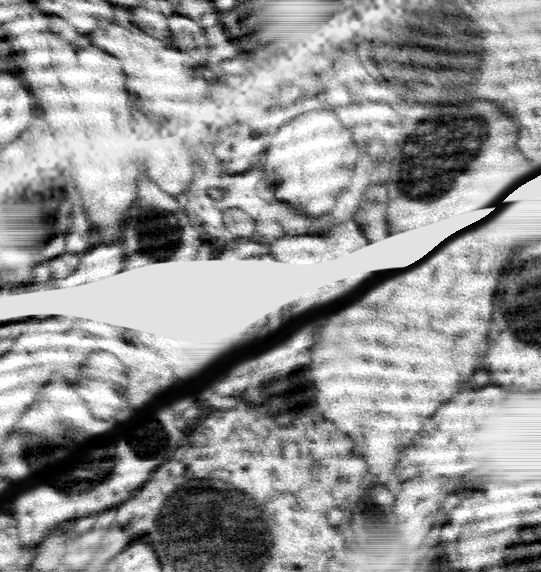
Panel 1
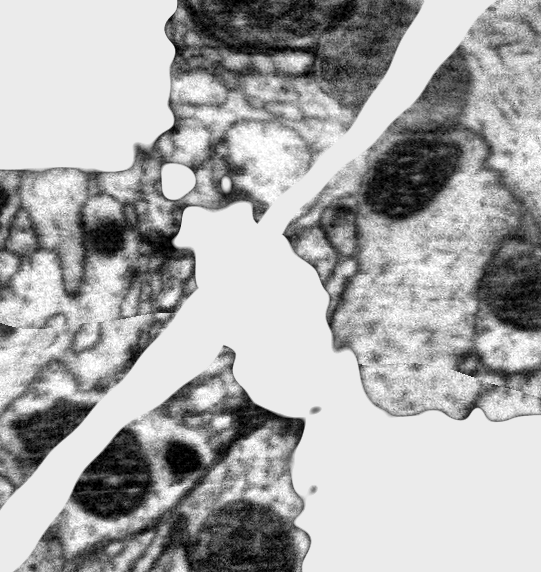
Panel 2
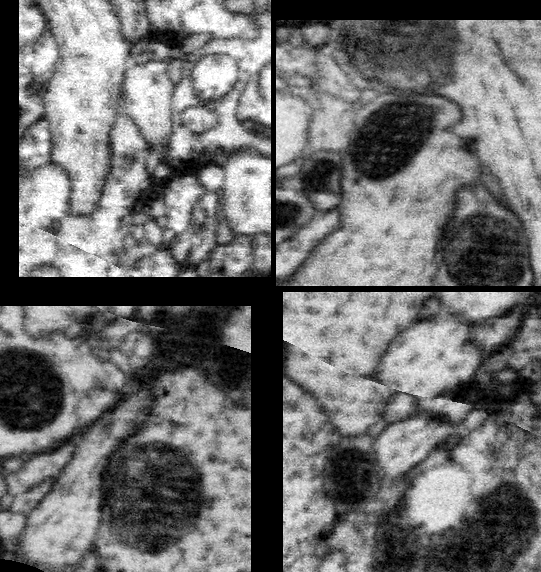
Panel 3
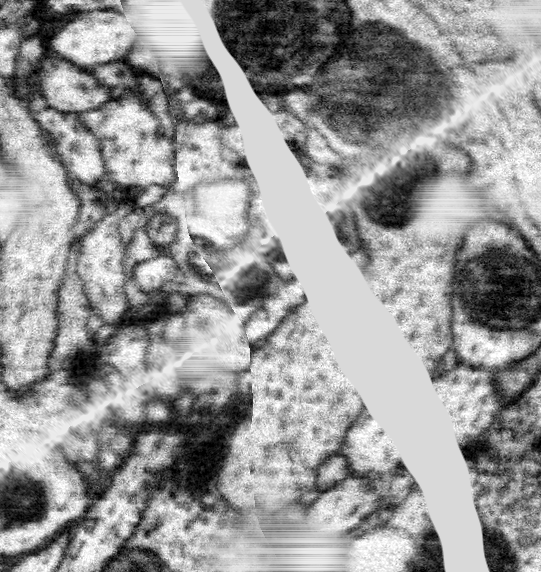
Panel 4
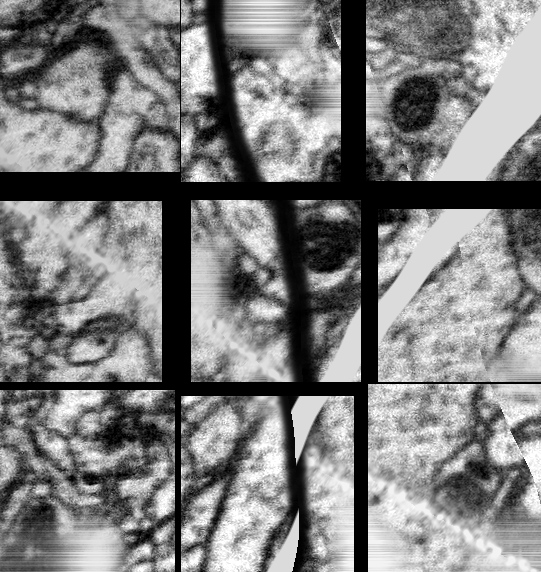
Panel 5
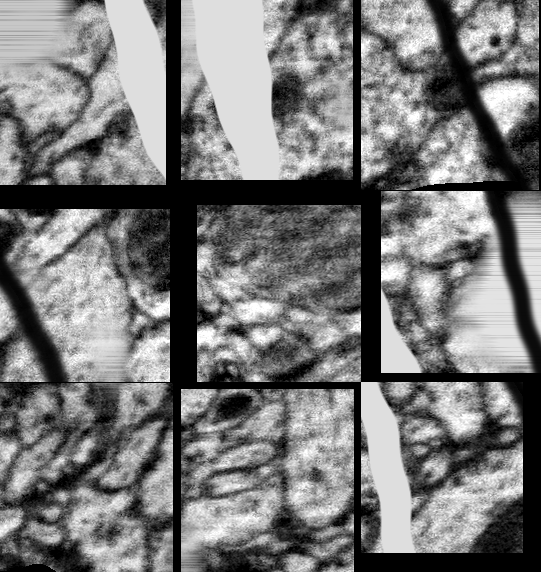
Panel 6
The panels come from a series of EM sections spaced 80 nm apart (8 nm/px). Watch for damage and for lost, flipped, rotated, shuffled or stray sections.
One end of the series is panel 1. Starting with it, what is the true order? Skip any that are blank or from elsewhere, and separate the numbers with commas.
1, 2, 3, 4, 5, 6

